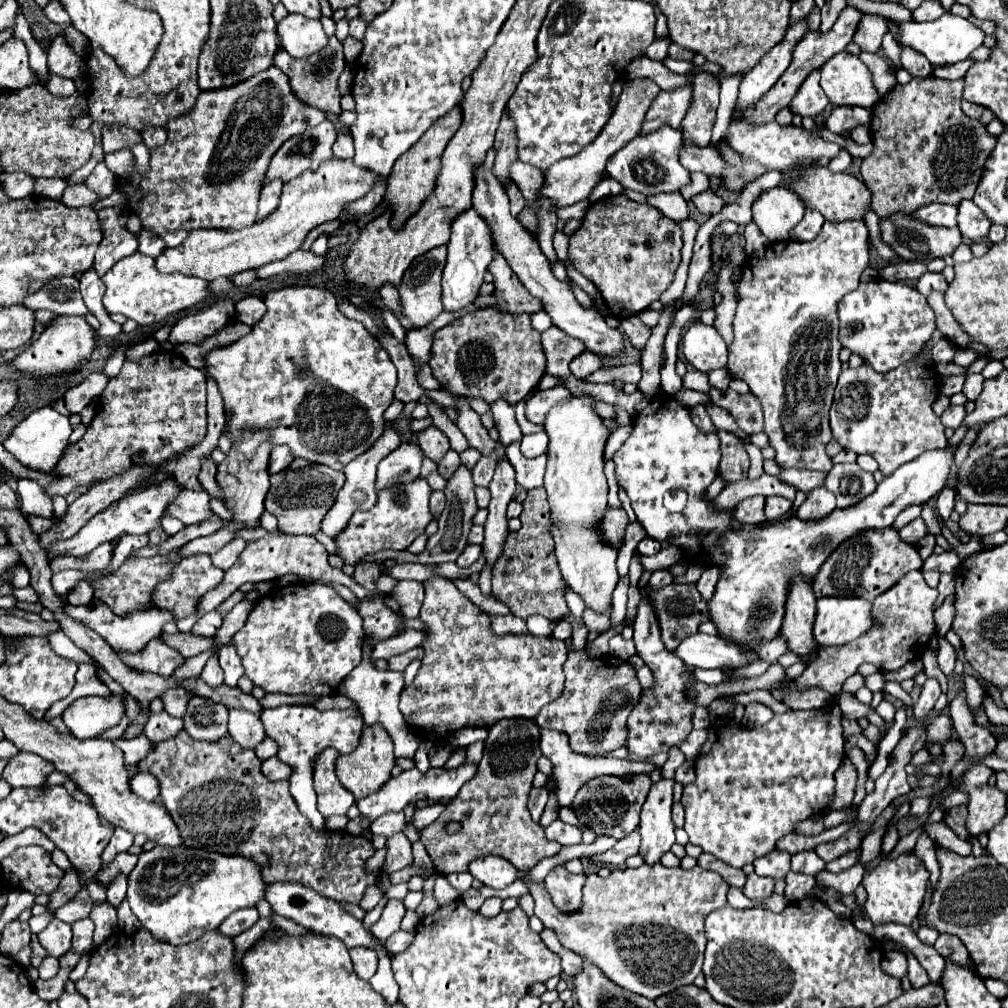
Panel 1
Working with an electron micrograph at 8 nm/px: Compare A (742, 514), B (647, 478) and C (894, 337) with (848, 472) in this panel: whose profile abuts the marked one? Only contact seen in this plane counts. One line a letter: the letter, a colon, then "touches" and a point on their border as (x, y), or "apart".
A: apart
B: touches (860, 501)
C: apart

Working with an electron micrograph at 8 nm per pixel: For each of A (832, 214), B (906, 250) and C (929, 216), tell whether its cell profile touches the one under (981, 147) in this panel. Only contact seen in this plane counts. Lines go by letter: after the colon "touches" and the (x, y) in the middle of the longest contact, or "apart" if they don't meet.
A: touches (869, 189)
B: touches (896, 213)
C: touches (932, 203)

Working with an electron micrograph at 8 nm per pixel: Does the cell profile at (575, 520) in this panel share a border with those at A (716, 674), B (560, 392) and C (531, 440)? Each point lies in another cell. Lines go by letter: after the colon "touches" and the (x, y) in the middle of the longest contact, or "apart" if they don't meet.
A: apart
B: touches (553, 406)
C: touches (548, 440)

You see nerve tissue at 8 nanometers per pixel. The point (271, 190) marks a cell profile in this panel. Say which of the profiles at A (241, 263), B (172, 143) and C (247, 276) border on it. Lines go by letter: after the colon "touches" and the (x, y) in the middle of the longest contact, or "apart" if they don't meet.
A: touches (276, 207)
B: touches (259, 200)
C: apart

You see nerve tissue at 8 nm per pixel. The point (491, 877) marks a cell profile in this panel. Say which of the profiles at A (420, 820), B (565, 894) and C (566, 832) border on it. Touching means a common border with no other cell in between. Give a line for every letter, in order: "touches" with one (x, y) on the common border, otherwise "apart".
A: apart
B: apart
C: apart

